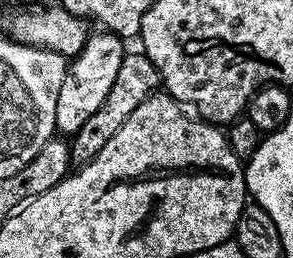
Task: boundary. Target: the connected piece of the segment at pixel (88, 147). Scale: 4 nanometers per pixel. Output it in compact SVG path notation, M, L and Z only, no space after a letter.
M141 50L127 51L123 55L120 71L116 74L116 79L112 81L112 86L109 88L104 102L87 118L84 126L80 126L80 130L76 130L69 137L71 165L90 164L92 158L96 158L96 154L100 154L100 150L104 150L104 146L108 146L108 142L120 131L120 126L124 126L124 122L128 122L128 114L132 114L132 110L136 110L136 106L140 106L140 102L155 95L159 88L158 71L145 52Z

